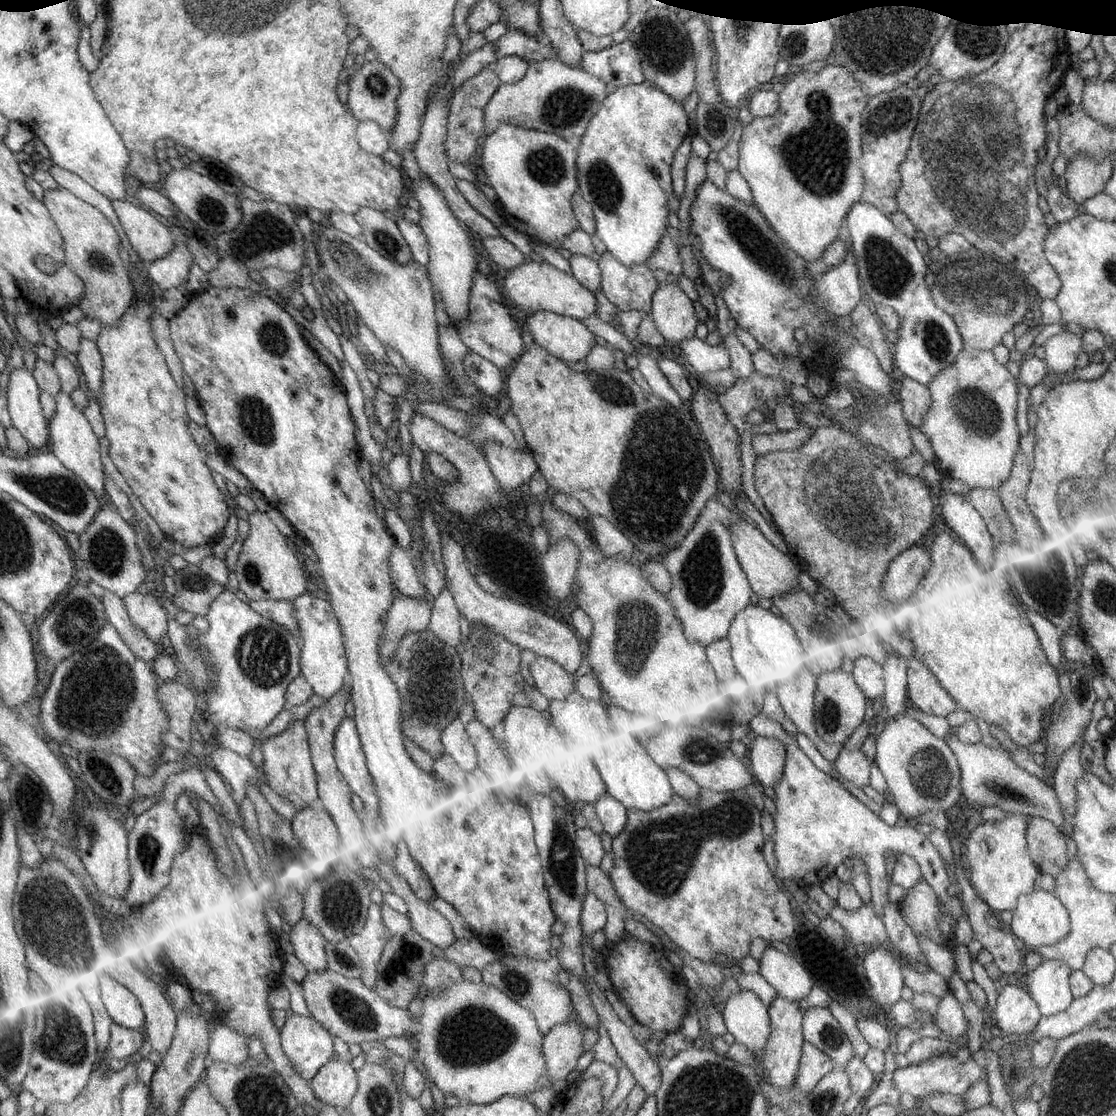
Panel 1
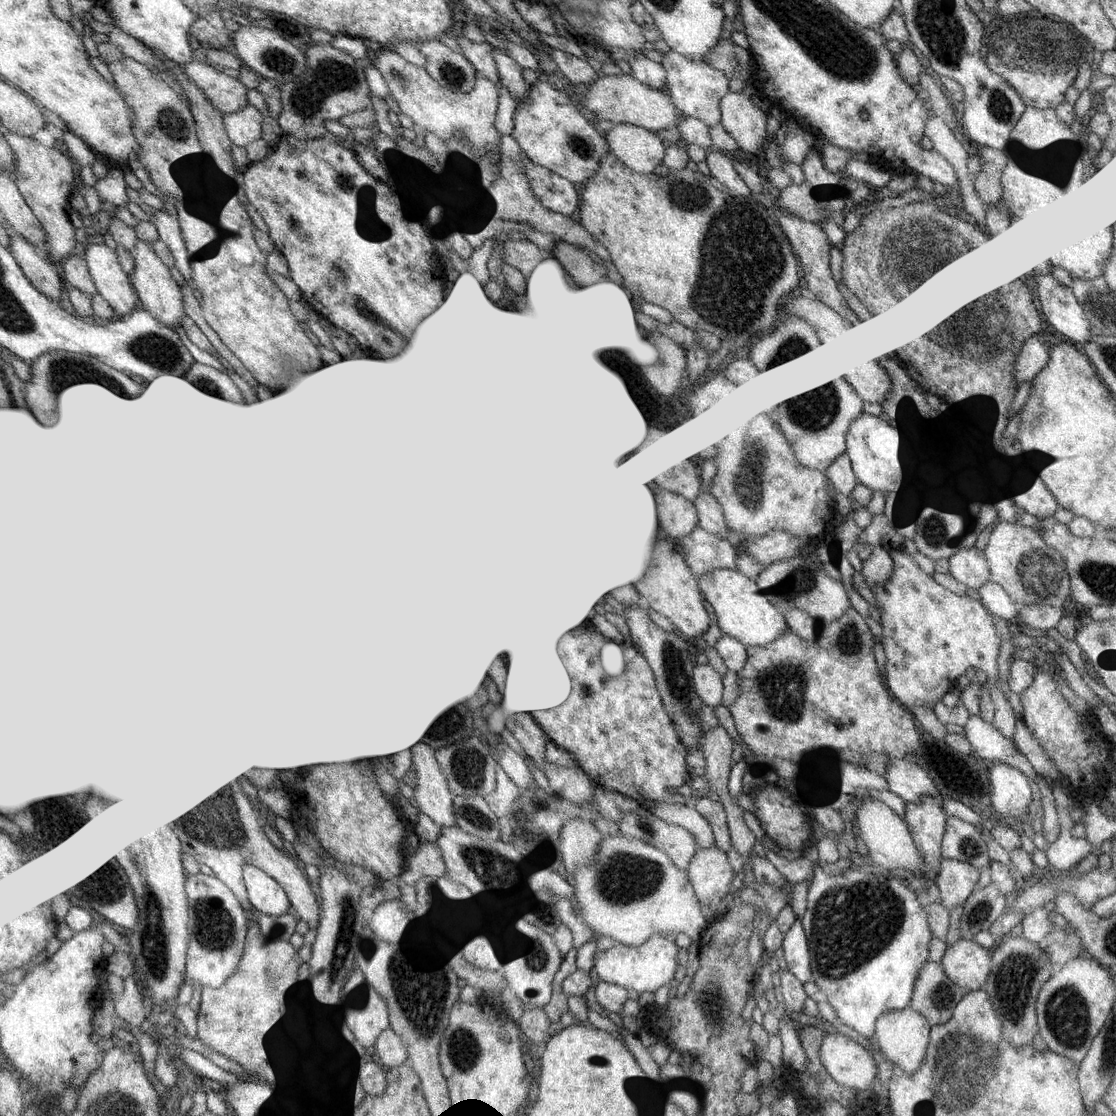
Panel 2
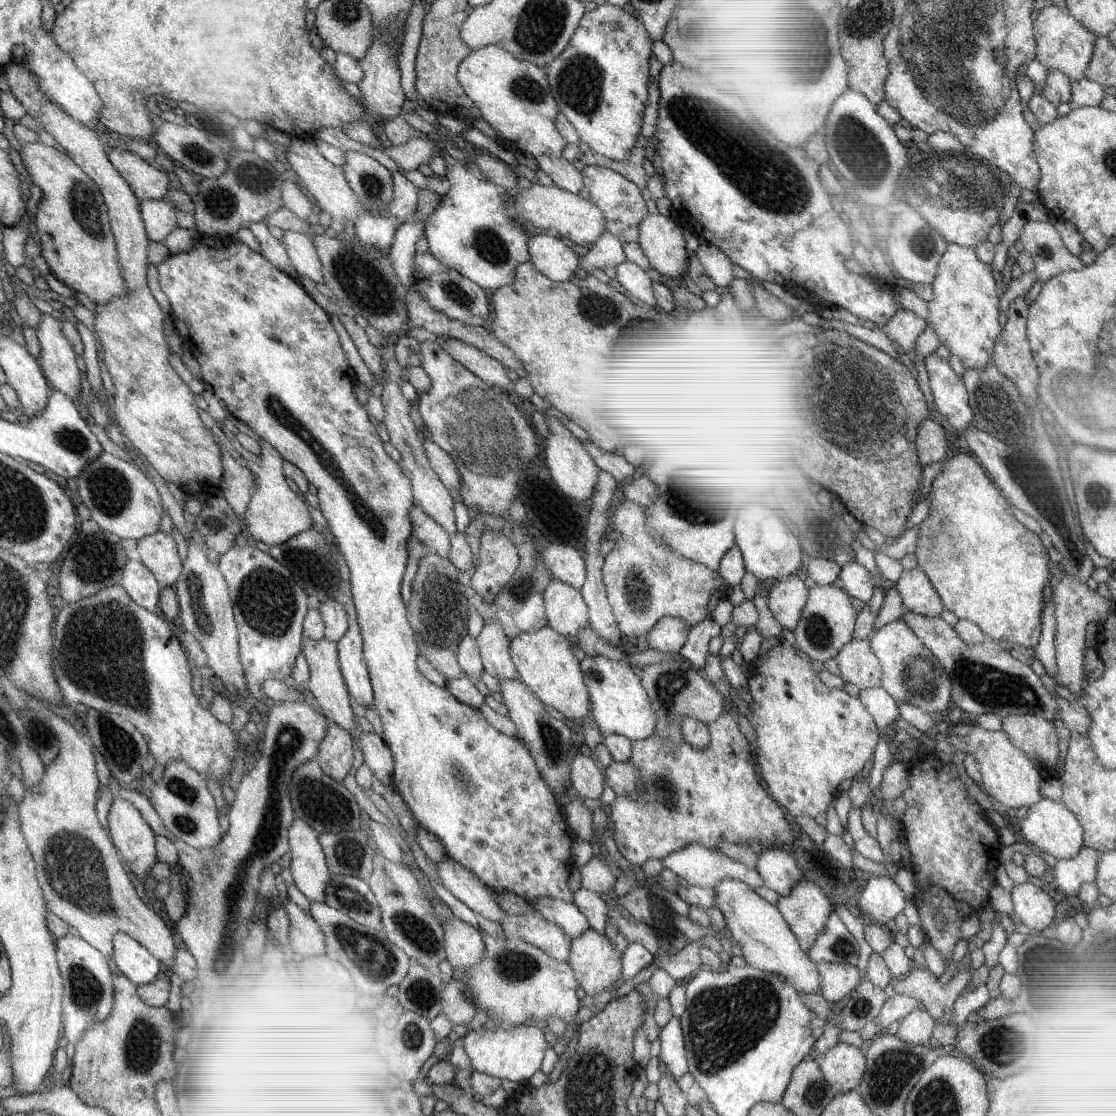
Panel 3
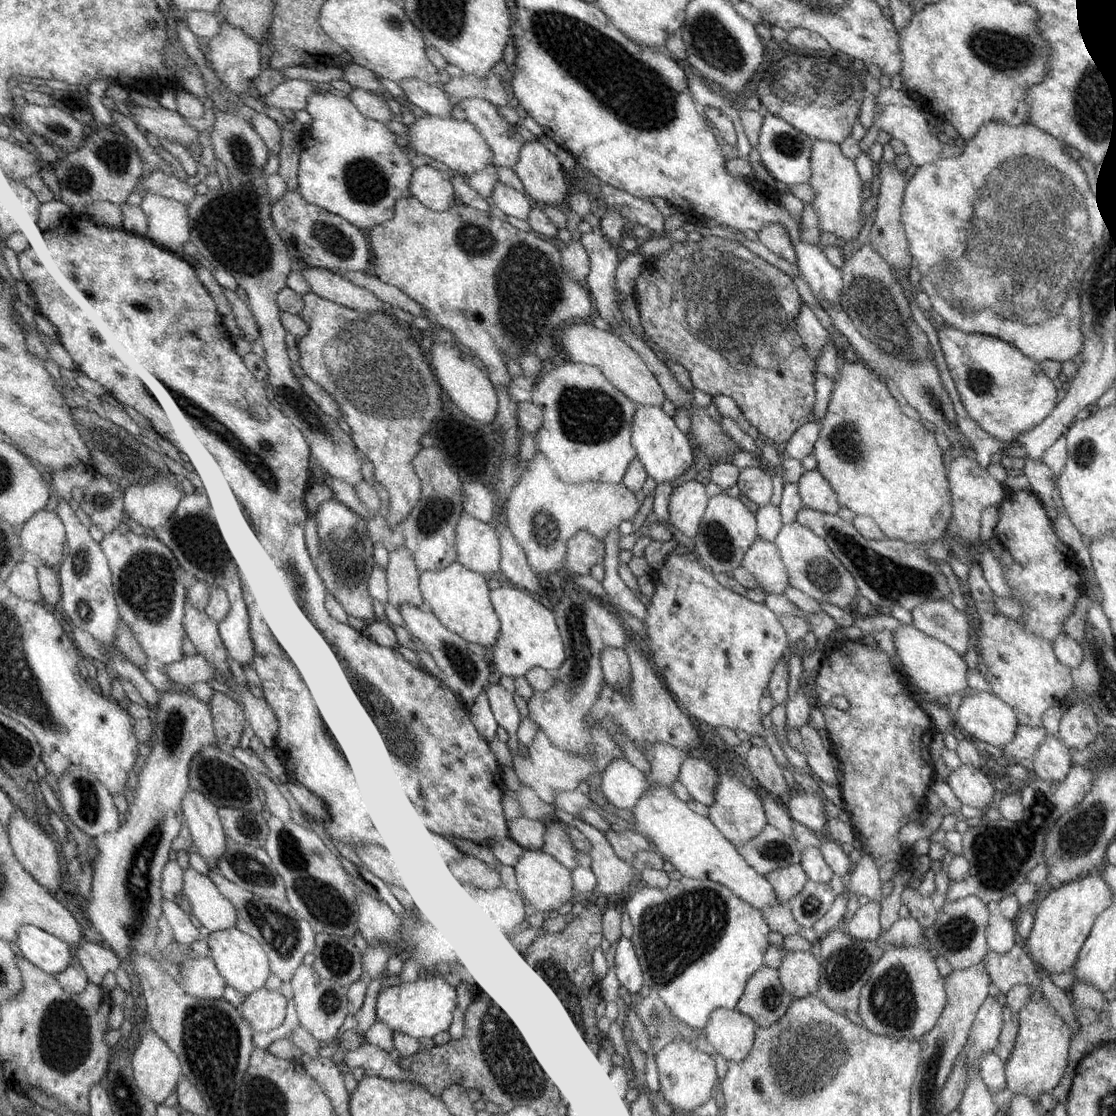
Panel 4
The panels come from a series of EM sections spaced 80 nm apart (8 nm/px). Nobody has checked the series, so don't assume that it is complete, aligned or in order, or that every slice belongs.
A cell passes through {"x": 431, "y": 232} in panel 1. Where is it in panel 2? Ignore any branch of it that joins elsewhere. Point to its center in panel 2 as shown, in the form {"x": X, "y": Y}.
{"x": 511, "y": 74}

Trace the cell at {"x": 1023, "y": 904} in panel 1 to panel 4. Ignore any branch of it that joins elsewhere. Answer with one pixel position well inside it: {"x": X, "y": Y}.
{"x": 982, "y": 715}

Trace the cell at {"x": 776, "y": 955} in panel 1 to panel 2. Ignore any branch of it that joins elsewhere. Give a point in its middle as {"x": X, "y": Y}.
{"x": 905, "y": 779}

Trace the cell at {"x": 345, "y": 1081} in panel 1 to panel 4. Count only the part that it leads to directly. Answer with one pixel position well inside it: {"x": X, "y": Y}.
{"x": 265, "y": 1009}

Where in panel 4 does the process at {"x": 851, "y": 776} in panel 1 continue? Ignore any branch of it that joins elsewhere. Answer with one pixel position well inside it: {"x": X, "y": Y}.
{"x": 764, "y": 561}

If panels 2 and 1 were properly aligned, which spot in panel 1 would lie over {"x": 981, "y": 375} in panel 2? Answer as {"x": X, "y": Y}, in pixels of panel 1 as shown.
{"x": 868, "y": 572}

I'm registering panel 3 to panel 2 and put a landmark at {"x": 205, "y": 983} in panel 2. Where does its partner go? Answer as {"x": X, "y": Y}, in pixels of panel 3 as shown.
{"x": 74, "y": 1048}

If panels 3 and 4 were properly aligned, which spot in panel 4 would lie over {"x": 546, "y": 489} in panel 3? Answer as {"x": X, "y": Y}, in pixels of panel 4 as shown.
{"x": 445, "y": 421}

